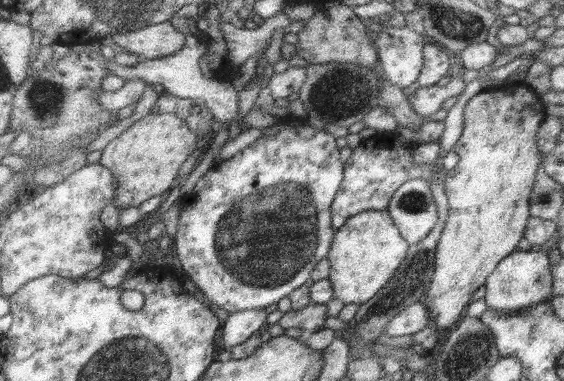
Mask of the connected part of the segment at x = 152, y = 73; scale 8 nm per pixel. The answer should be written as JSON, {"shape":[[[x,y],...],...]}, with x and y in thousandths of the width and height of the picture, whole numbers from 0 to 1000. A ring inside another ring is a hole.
{"shape":[[[337,84],[332,92],[328,123],[303,147],[280,155],[259,152],[236,173],[218,173],[199,155],[188,176],[195,181],[199,194],[211,197],[223,213],[229,207],[254,207],[261,220],[285,220],[291,239],[312,255],[356,262],[376,291],[381,312],[397,325],[420,312],[420,304],[424,304],[426,244],[415,228],[413,213],[390,202],[374,202],[374,197],[365,199],[360,189],[356,155],[362,155],[367,139],[367,118],[365,105]]]}

